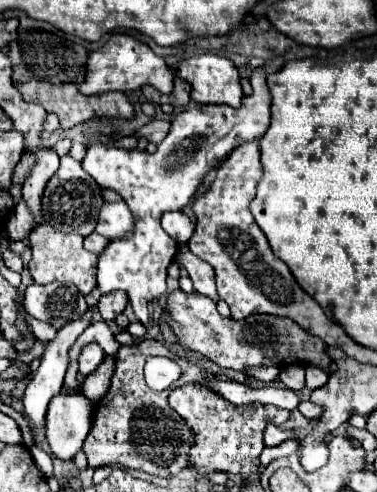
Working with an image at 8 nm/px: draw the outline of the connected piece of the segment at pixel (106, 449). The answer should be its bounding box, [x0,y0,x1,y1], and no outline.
[83,338,205,476]

